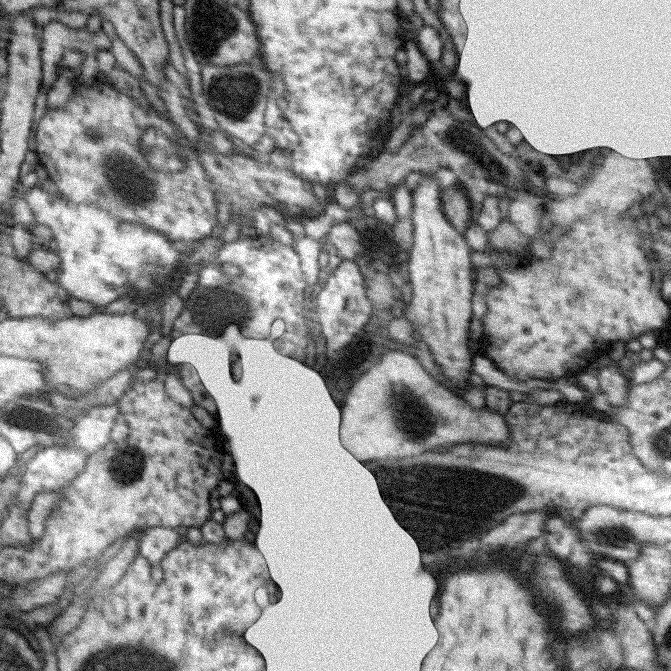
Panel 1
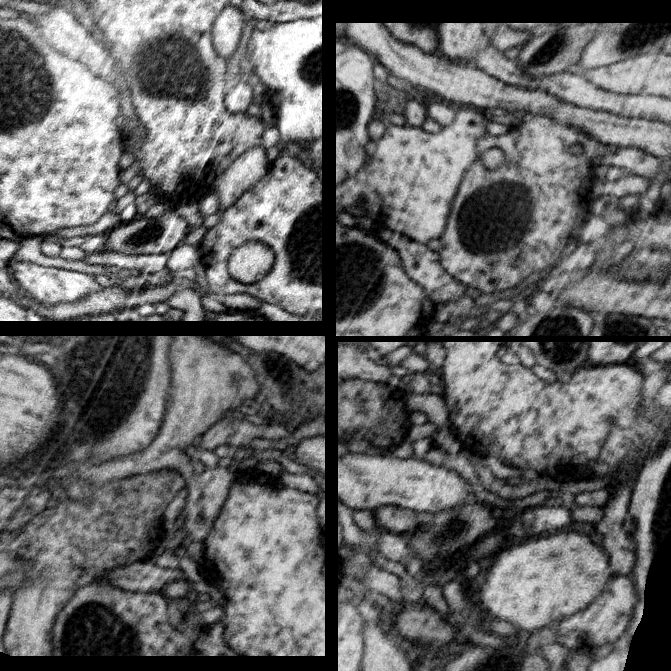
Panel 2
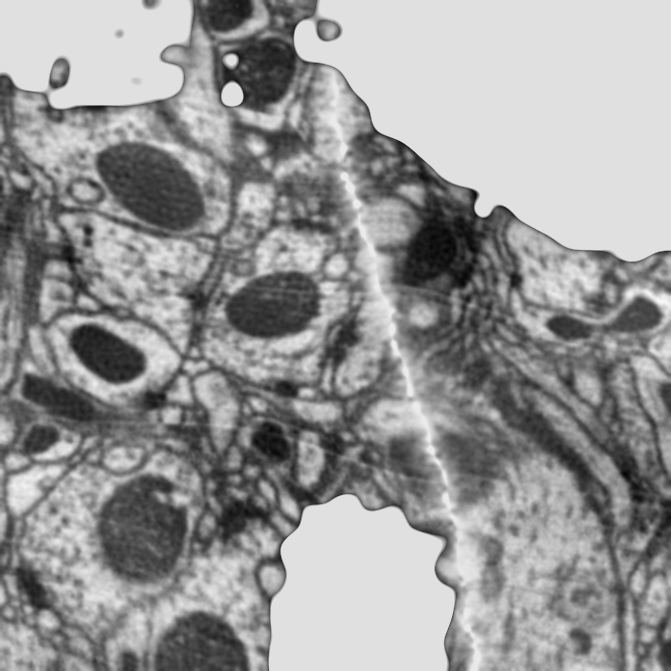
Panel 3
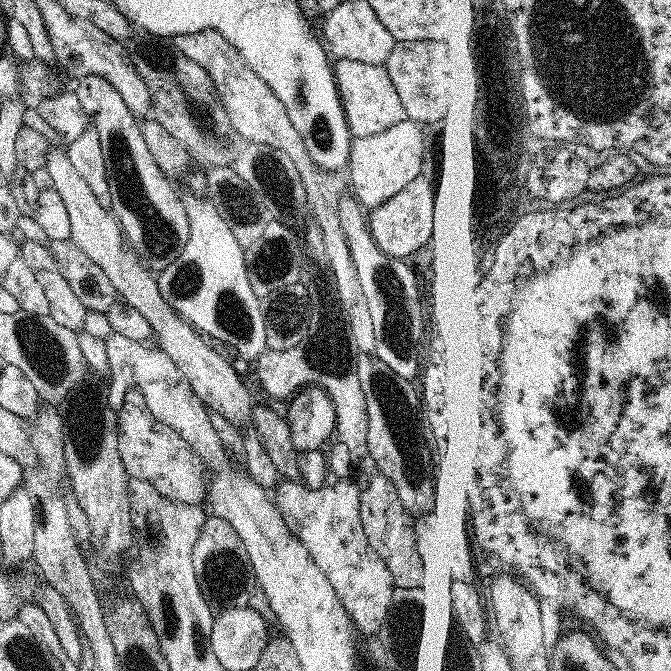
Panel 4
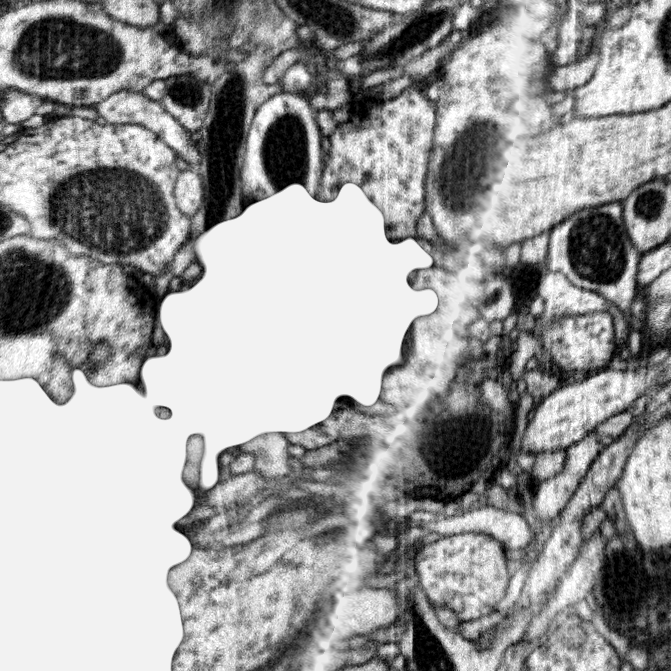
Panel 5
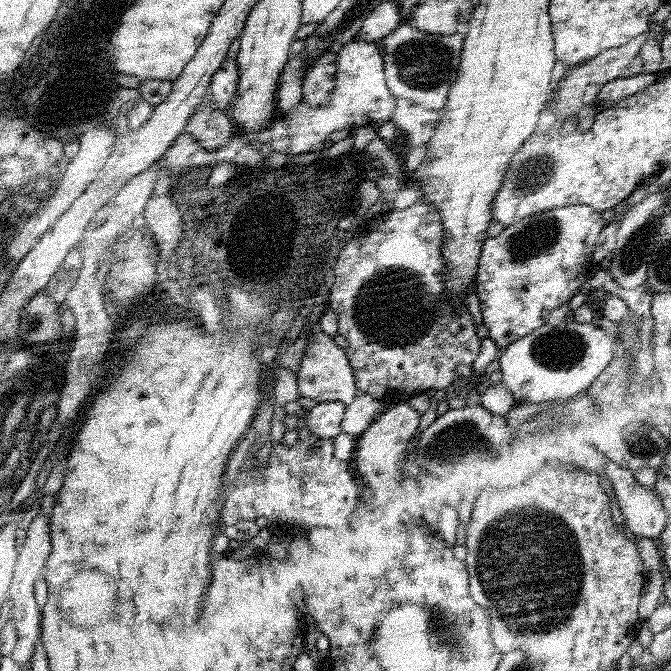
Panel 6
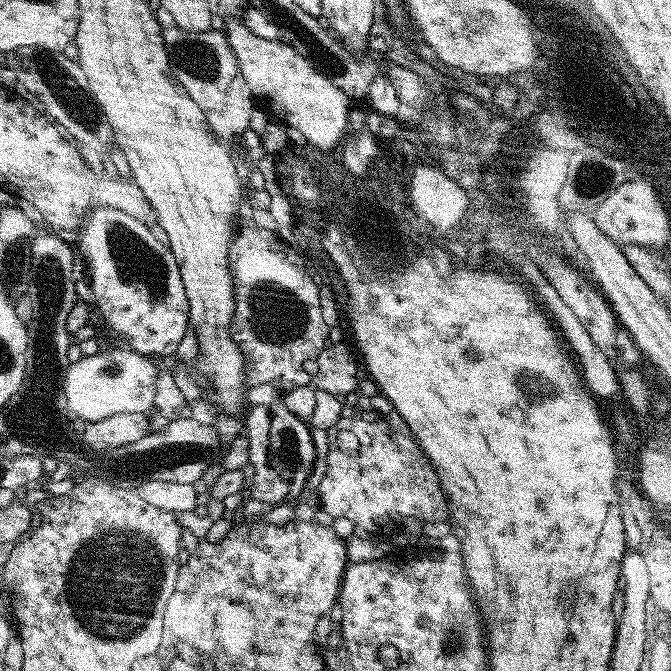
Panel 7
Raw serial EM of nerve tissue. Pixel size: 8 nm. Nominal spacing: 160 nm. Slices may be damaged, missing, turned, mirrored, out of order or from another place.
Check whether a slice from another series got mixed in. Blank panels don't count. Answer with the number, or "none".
4

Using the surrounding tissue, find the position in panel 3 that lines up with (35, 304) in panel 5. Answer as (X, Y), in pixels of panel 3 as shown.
(224, 646)

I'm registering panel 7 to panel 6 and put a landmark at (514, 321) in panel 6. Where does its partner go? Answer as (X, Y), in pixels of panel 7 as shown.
(155, 337)

